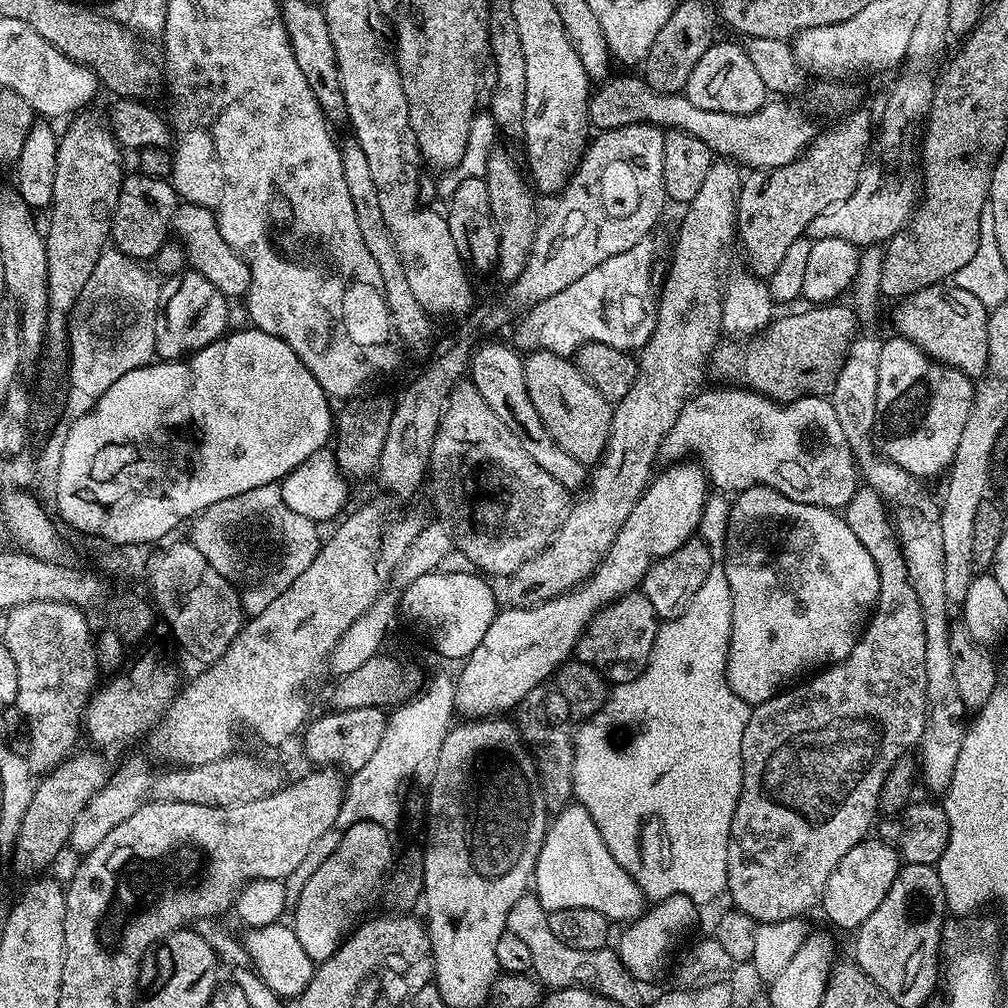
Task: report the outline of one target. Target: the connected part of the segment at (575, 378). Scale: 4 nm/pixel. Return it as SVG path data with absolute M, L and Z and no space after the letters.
M532 350L523 357L526 390L562 450L569 452L585 466L592 466L604 455L612 430L613 405L584 375L576 362L553 352Z

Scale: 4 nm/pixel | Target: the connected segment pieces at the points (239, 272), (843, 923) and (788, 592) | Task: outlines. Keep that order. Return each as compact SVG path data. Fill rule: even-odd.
M181 203L177 207L176 217L172 219L172 228L175 239L180 241L184 249L191 271L202 274L202 278L214 282L214 286L218 286L218 290L222 290L226 297L247 297L248 287L252 281L248 263L230 247L226 238L222 238L222 230L218 230L214 213L197 204Z
M865 838L857 842L850 854L838 862L834 874L830 874L830 882L826 882L822 909L828 915L829 922L840 928L859 929L860 924L866 922L874 910L878 910L901 867L901 855L889 843L878 838Z
M761 487L747 488L731 501L731 505L732 513L728 519L728 542L726 545L728 557L723 557L722 560L732 595L732 638L731 646L728 648L728 681L734 694L738 694L738 698L742 698L749 706L755 706L766 702L771 696L779 696L793 682L799 681L817 670L840 664L848 658L848 655L854 650L854 646L860 641L860 635L864 633L876 607L876 600L880 597L880 578L874 558L870 558L866 546L862 546L862 542L858 542L854 530L850 530L850 526L844 521L844 517L839 511L794 502L782 495L781 492Z

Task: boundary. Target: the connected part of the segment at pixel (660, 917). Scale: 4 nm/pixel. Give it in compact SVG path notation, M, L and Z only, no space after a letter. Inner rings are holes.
M671 896L653 903L639 919L629 923L620 936L618 955L625 968L641 982L656 980L664 968L664 959L672 952L672 947L696 924L698 906L688 896Z

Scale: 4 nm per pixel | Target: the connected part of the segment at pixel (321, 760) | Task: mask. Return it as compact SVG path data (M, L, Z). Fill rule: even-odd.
M383 707L358 708L354 712L328 710L325 716L314 720L302 732L305 754L313 760L313 765L339 766L348 774L357 772L359 768L366 766L366 762L370 762L370 757L378 751L382 734L386 734L388 725L388 716Z

